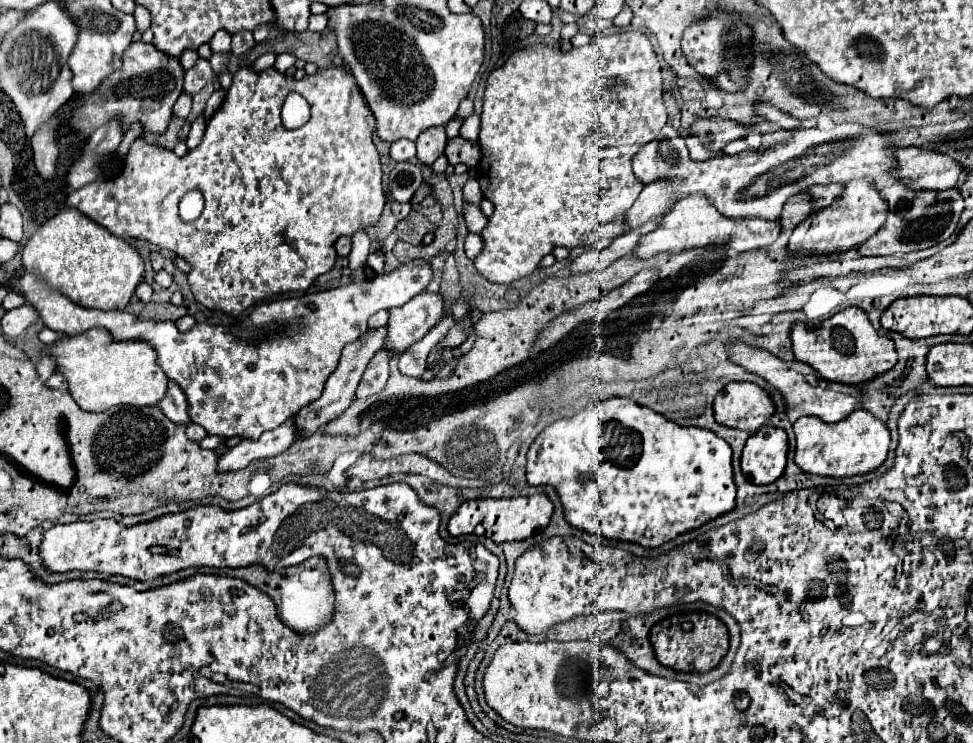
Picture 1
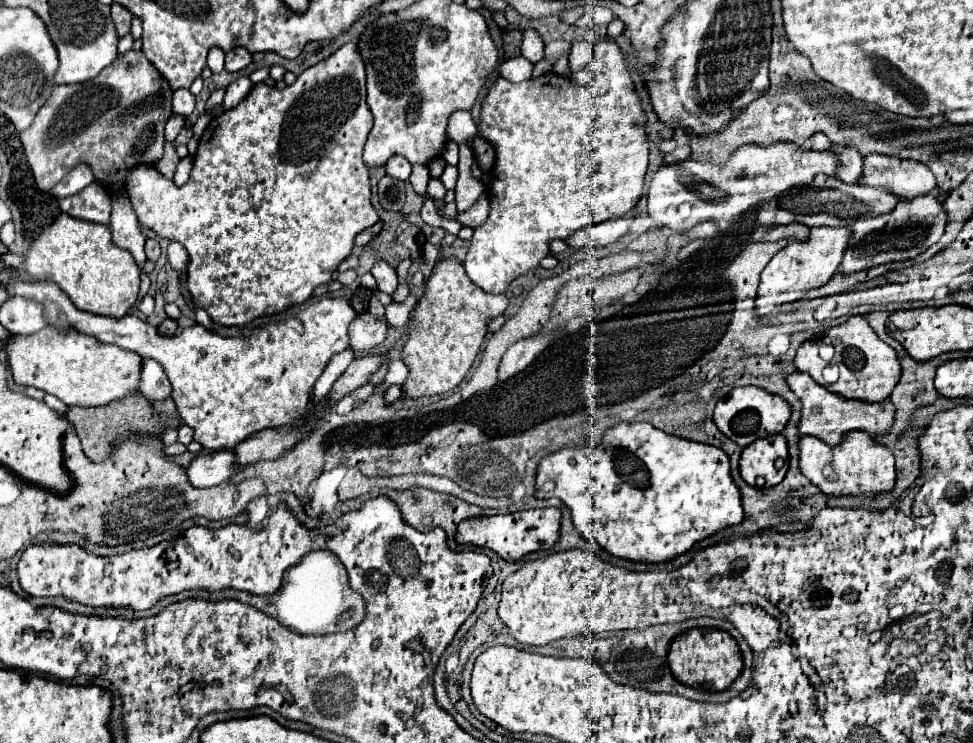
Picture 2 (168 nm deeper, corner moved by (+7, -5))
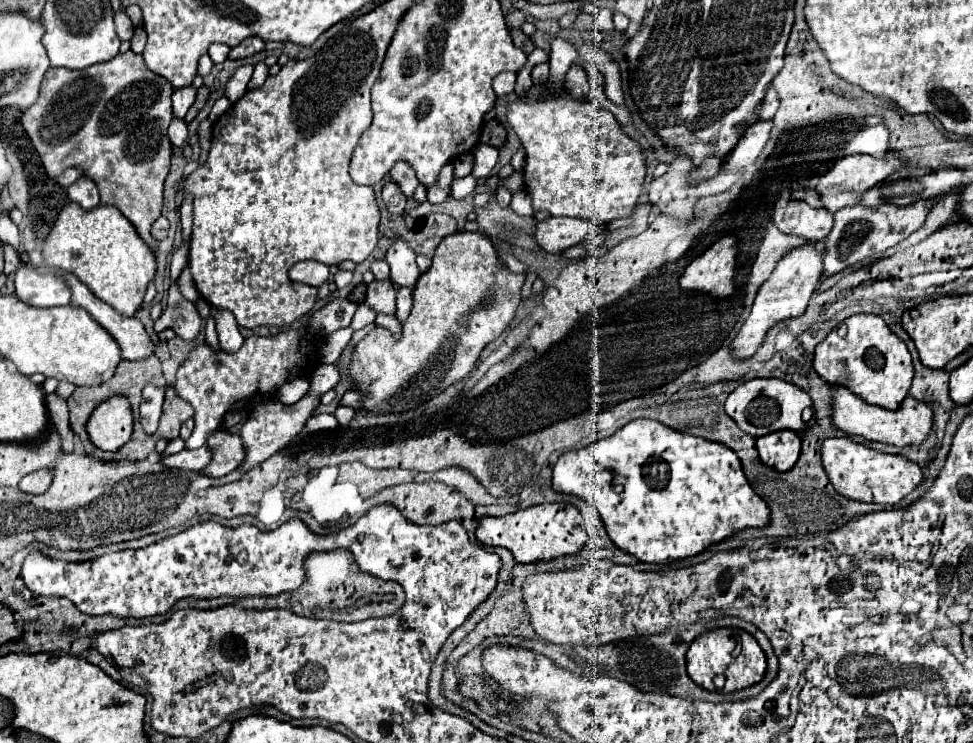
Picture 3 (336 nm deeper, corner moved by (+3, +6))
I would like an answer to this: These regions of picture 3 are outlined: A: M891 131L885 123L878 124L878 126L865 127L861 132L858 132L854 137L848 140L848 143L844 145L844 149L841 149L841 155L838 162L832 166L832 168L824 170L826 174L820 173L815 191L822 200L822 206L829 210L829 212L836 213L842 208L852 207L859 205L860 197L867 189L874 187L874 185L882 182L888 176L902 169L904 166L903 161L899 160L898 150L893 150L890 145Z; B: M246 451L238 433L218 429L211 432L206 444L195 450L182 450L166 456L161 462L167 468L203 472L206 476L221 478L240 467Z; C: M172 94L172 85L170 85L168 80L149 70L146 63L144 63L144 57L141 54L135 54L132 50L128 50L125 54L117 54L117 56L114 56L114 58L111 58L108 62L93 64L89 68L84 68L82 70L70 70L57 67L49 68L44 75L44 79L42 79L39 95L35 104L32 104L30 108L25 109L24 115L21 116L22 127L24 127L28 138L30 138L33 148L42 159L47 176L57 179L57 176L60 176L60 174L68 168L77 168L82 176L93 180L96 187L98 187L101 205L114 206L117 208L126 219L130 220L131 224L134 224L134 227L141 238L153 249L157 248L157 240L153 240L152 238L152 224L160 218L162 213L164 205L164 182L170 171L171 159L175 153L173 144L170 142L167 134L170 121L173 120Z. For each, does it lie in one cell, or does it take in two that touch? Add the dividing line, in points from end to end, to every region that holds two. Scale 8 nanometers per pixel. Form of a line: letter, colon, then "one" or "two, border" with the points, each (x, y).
A: two, border (893, 150), (884, 156), (874, 156), (858, 151), (842, 156)
B: two, border (205, 444), (211, 453), (211, 459), (201, 471)
C: one

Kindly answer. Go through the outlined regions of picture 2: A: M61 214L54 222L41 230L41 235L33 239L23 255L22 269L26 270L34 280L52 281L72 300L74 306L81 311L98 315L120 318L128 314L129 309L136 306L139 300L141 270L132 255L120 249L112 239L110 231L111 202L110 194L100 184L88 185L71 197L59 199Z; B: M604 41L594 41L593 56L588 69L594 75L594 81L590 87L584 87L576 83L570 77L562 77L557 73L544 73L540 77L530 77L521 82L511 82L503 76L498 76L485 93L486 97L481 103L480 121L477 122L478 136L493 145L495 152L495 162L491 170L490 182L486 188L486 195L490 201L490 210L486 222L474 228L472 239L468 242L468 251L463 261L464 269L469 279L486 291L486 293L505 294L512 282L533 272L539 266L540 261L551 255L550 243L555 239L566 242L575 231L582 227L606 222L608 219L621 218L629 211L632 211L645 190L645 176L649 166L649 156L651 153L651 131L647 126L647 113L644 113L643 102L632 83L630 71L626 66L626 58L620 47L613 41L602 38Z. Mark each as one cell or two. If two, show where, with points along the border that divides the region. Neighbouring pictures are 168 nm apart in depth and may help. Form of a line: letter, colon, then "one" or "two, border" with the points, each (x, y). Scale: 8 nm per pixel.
A: two, border (61, 212), (63, 211), (79, 219), (98, 222), (108, 226)
B: one

